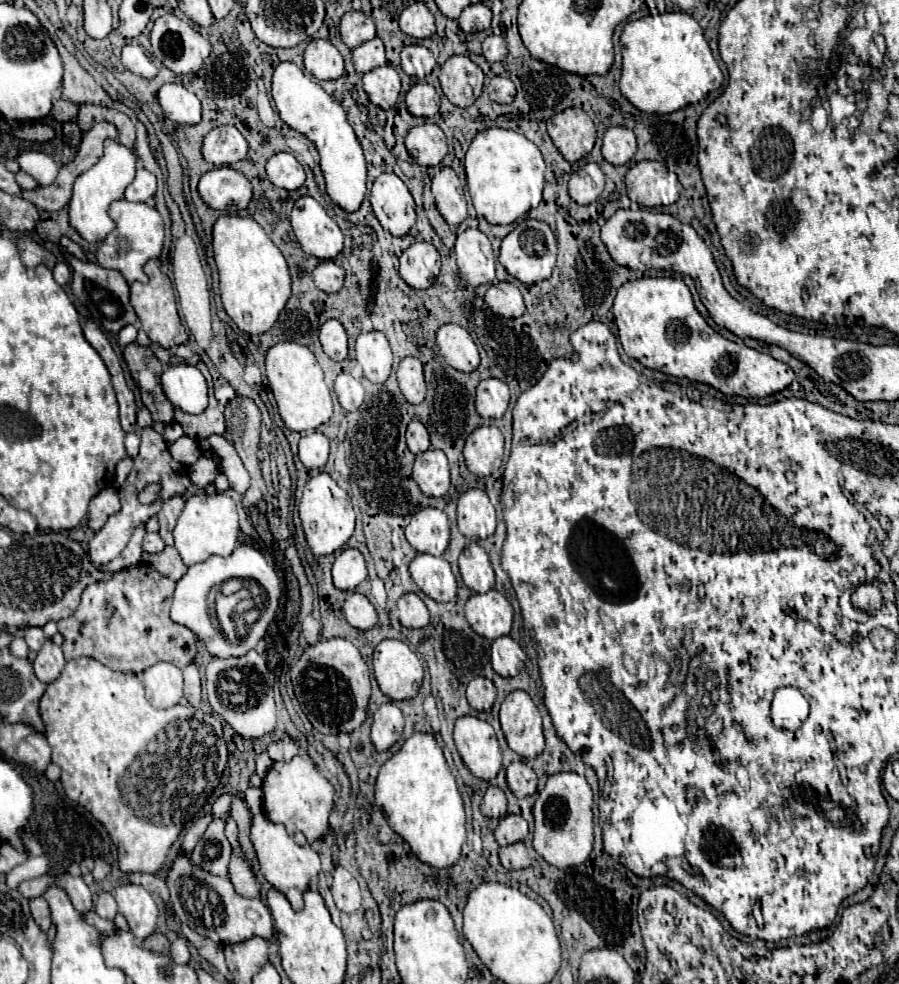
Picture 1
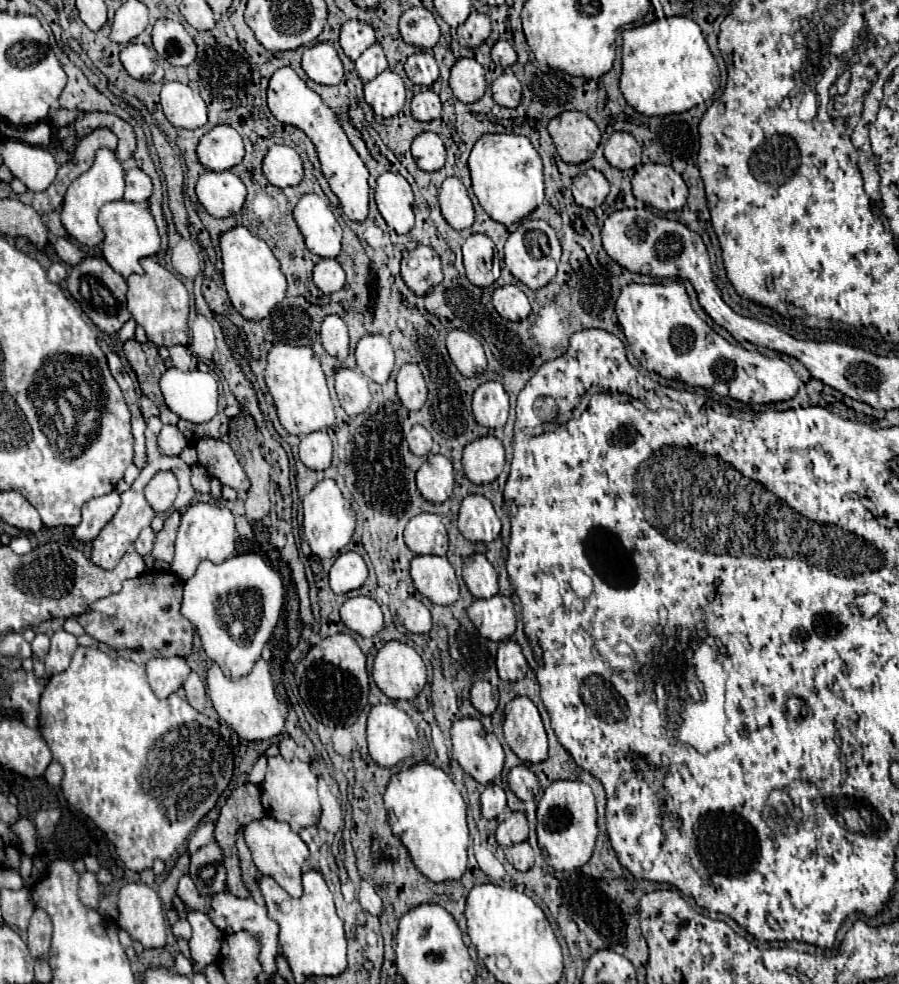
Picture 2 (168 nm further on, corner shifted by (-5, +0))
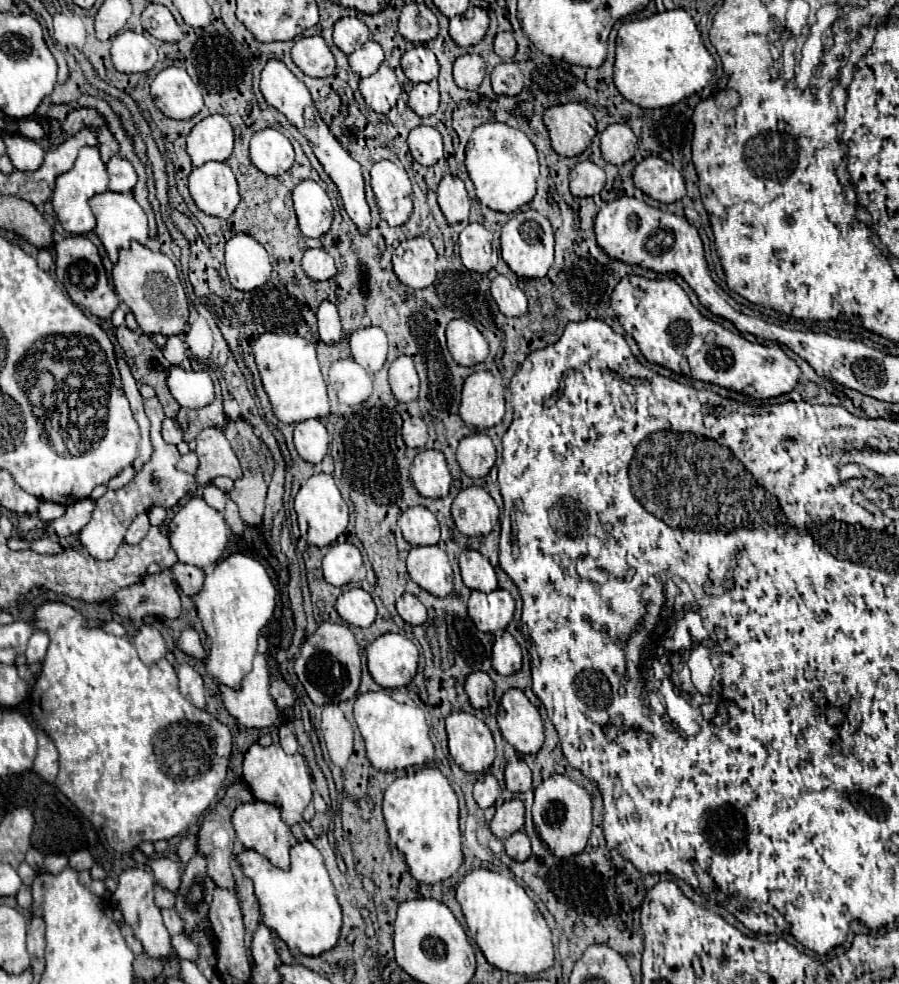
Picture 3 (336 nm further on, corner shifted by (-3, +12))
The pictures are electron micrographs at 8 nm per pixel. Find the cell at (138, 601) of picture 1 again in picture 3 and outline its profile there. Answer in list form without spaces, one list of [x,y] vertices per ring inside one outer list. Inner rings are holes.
[[[167,570],[119,590],[113,602],[113,612],[133,622],[141,622],[147,614],[157,618],[177,618],[181,614],[181,600],[173,586],[173,576]]]

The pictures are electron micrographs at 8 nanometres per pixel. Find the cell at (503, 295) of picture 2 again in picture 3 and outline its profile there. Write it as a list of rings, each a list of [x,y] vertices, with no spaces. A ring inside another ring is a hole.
[[[497,276],[491,284],[493,300],[505,316],[523,316],[527,312],[527,298],[523,290],[505,276]]]

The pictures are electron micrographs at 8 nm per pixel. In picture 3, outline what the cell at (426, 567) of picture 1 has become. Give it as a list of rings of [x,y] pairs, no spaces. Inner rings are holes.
[[[413,546],[407,556],[411,580],[433,596],[447,596],[453,590],[453,570],[439,546]]]

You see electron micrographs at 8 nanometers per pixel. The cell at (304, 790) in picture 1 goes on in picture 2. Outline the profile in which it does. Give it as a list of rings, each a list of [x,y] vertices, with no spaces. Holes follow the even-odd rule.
[[[281,756],[269,758],[267,774],[261,784],[261,804],[267,816],[287,822],[293,832],[317,824],[321,818],[321,804],[317,798],[317,774],[311,770],[311,764],[299,762],[297,758],[291,762],[285,762]]]

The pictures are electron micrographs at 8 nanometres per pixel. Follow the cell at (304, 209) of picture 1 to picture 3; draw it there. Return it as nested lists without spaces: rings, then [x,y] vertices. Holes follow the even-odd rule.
[[[303,180],[293,190],[293,208],[301,234],[321,238],[333,222],[333,206],[327,192],[315,180]]]

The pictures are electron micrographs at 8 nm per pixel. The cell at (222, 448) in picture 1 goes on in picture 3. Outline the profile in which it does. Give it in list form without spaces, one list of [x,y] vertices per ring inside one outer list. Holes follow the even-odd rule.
[[[205,428],[197,436],[197,456],[199,456],[199,468],[195,474],[195,480],[201,486],[207,486],[217,476],[227,476],[231,480],[241,478],[239,460],[227,442],[223,430],[219,428]]]

